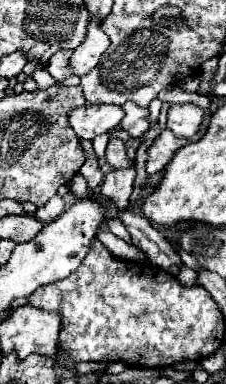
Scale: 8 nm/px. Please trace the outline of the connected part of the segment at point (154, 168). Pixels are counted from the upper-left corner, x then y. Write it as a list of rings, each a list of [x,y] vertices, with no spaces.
[[[169,128],[161,132],[161,136],[155,140],[155,144],[149,148],[149,160],[147,160],[147,174],[161,172],[175,152],[187,144],[185,138],[177,138]]]

